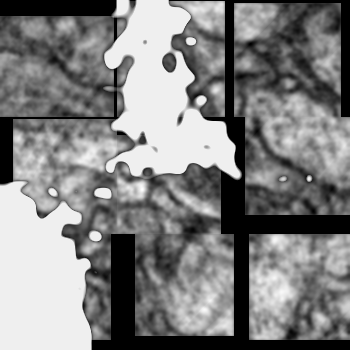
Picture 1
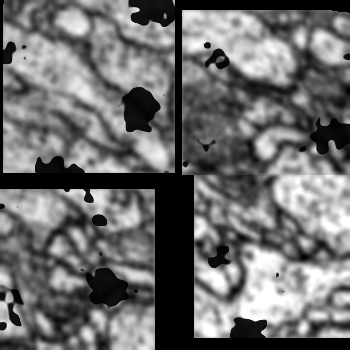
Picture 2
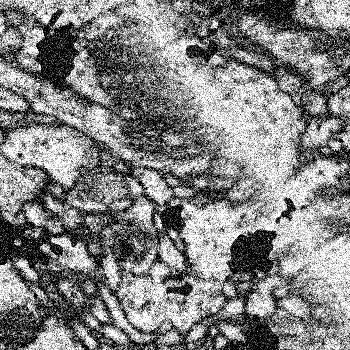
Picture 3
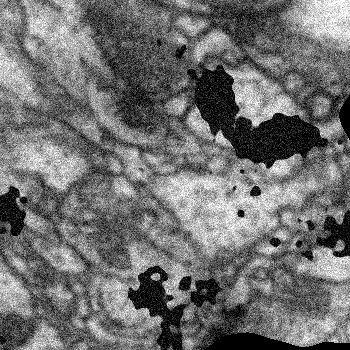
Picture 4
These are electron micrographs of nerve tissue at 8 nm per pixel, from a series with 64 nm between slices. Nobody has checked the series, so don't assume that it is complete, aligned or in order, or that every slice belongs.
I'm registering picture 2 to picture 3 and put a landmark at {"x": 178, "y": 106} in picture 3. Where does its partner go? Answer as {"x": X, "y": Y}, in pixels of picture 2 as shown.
{"x": 228, "y": 169}

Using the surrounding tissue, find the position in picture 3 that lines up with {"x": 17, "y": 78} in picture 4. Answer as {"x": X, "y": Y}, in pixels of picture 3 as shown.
{"x": 18, "y": 88}

